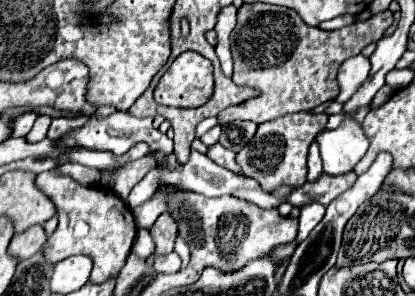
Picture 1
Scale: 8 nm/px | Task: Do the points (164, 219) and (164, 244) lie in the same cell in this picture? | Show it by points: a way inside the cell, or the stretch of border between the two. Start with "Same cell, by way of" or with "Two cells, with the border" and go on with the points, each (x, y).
Same cell, by way of (167, 232)

